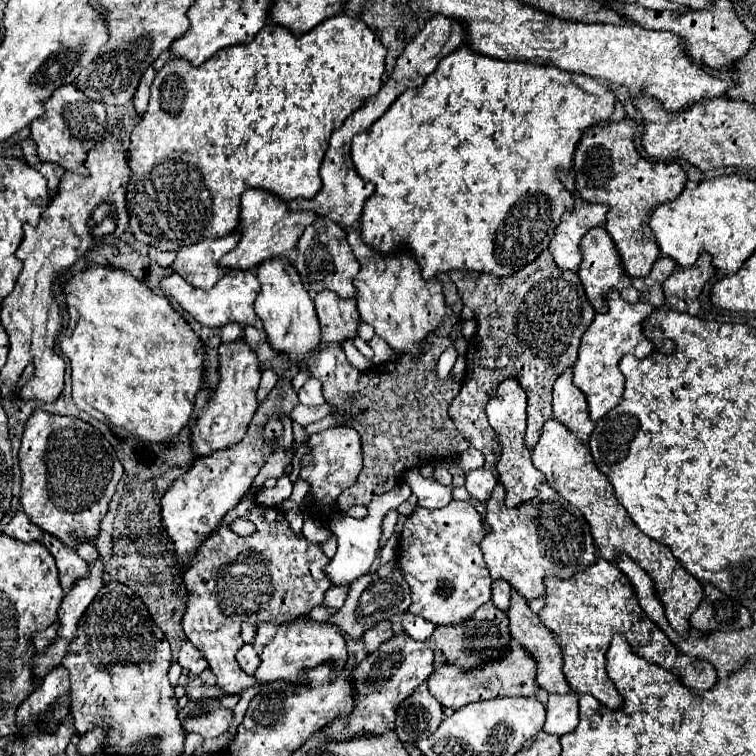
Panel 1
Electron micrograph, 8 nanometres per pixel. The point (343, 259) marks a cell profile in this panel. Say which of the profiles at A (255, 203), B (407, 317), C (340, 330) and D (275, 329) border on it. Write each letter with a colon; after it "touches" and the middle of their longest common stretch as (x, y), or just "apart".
A: touches (303, 231)
B: touches (357, 262)
C: touches (336, 294)
D: touches (299, 276)

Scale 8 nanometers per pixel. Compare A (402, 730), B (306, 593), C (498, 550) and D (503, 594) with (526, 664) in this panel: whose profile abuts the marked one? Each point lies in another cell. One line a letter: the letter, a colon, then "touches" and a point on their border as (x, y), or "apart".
A: touches (433, 696)
B: apart
C: apart
D: apart

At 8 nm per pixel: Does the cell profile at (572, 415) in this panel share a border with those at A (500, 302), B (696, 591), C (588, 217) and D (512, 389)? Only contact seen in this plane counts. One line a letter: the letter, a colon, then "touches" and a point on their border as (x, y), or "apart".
A: touches (552, 391)
B: touches (569, 431)
C: apart
D: apart

